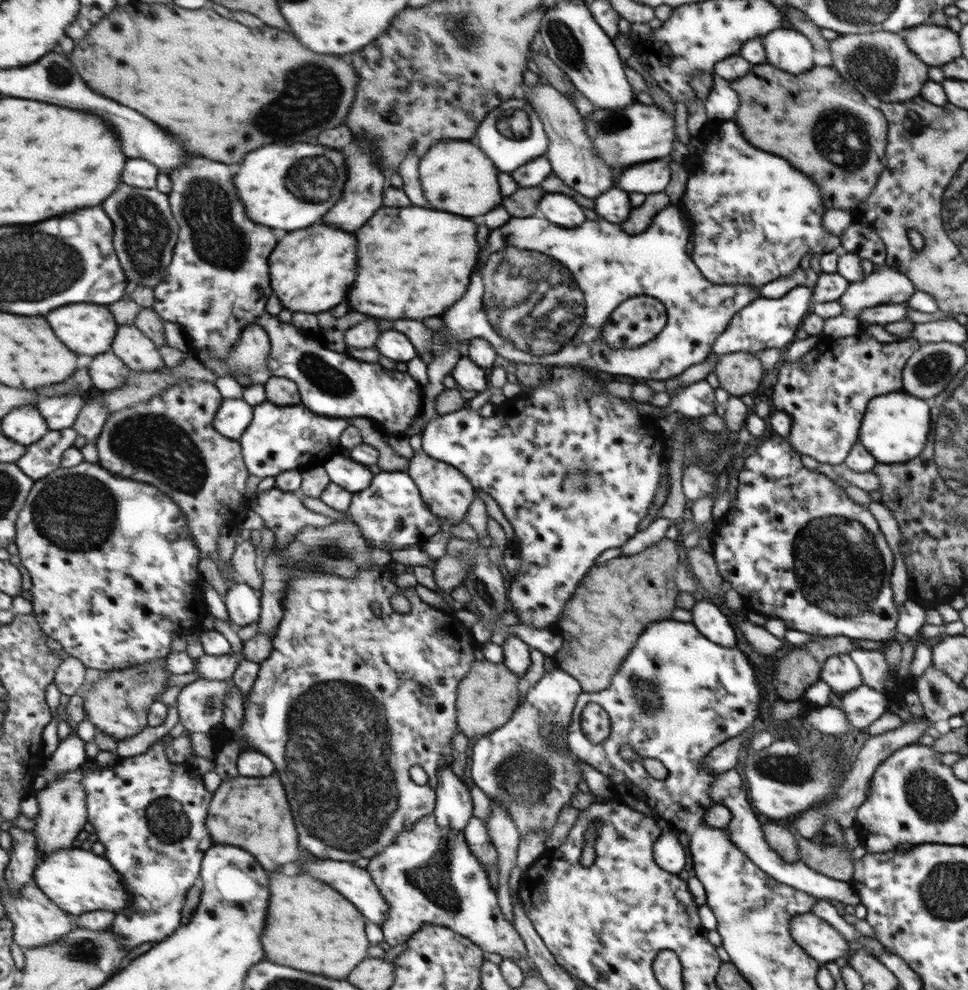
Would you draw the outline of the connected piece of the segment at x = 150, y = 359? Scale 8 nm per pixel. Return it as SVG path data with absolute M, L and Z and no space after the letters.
M120 325L112 350L133 371L151 372L163 364L159 347L137 325Z

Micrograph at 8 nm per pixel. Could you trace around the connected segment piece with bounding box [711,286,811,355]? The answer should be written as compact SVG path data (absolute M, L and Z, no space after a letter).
M806 286L787 287L781 298L758 297L744 306L730 320L729 326L719 334L711 345L712 354L723 355L732 352L750 352L765 348L779 348L787 342L791 342L801 318L807 314L809 306L809 294L811 290Z

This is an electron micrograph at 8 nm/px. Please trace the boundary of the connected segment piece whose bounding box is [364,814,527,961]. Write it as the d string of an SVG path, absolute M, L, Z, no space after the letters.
M432 814L419 819L410 829L398 832L391 844L368 860L364 869L369 873L373 885L377 887L379 895L383 897L388 907L387 918L381 924L380 931L383 941L391 947L406 943L423 924L433 924L453 929L460 936L473 941L484 952L498 954L501 959L514 961L524 960L527 957L525 946L518 932L503 918L497 906L495 890L491 888L491 884L487 886L488 873L469 850L464 835L443 835Z

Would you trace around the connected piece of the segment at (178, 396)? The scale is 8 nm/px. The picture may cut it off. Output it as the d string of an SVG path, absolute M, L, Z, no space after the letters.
M182 380L160 392L147 402L110 415L99 439L95 442L98 463L117 476L149 482L167 493L181 508L190 525L201 558L220 560L219 537L224 526L239 524L251 509L245 497L247 480L251 476L242 453L242 445L219 434L214 426L215 416L223 405L224 397L216 383L202 380Z

